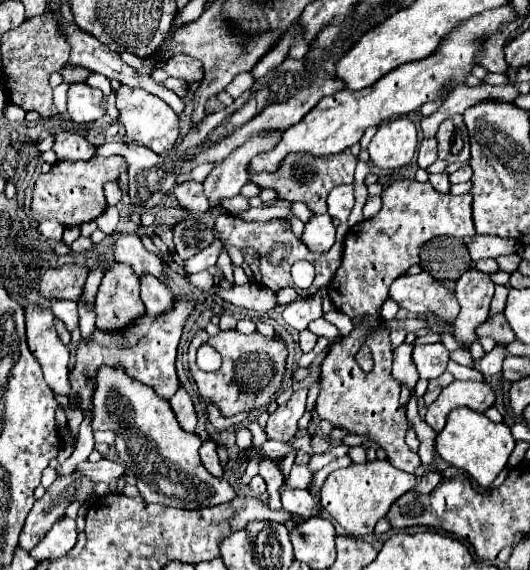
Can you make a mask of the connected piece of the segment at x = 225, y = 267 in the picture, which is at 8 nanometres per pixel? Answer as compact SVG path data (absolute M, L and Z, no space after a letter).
M222 249L217 261L217 267L229 283L233 281L233 266L232 261L225 249Z

